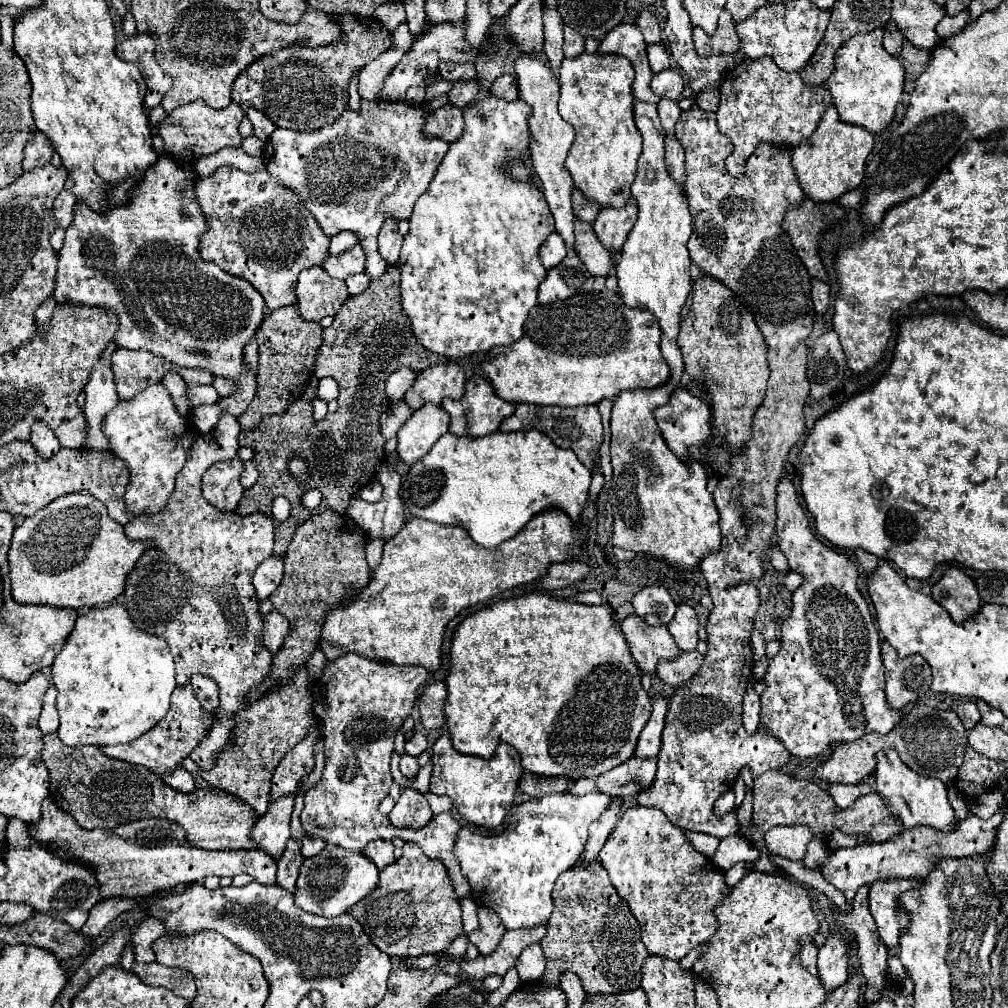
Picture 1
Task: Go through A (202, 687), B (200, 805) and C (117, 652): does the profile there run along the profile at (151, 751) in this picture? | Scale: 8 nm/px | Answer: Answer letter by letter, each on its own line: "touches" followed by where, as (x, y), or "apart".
A: touches (199, 701)
B: touches (128, 762)
C: touches (149, 729)

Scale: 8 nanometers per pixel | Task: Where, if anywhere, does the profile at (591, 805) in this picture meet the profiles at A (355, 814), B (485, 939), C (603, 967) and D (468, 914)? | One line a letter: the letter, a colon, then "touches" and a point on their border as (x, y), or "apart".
A: touches (458, 864)
B: touches (496, 915)
C: touches (554, 888)
D: touches (474, 901)

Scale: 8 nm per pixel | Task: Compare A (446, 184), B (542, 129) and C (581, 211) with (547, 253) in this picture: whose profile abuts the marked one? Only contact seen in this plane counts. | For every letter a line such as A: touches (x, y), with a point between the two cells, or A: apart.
A: touches (539, 249)
B: touches (562, 239)
C: apart

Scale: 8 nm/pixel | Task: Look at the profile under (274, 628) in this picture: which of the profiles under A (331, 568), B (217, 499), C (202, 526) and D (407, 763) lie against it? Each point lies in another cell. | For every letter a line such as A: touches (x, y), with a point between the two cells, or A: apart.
A: touches (288, 629)
B: apart
C: touches (263, 639)
D: apart

